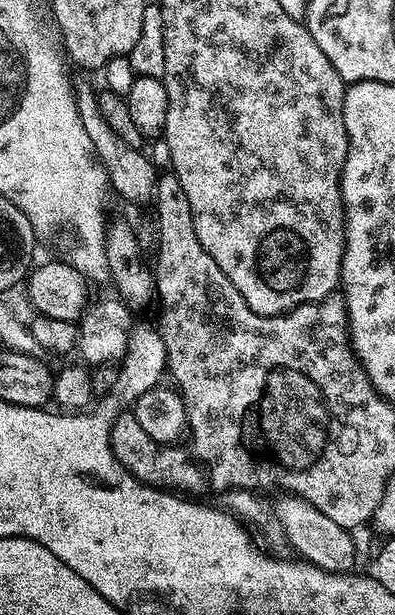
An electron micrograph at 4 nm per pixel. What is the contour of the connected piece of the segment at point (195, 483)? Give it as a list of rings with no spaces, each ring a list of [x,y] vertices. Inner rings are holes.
[[[132,412],[121,414],[112,424],[110,447],[116,460],[120,460],[122,467],[149,486],[171,488],[180,492],[188,490],[192,494],[198,494],[202,489],[207,489],[206,475],[193,457],[185,449],[177,450],[179,448],[177,445],[152,440],[152,436],[148,436],[148,432],[144,432],[144,428],[140,428],[140,424]]]

